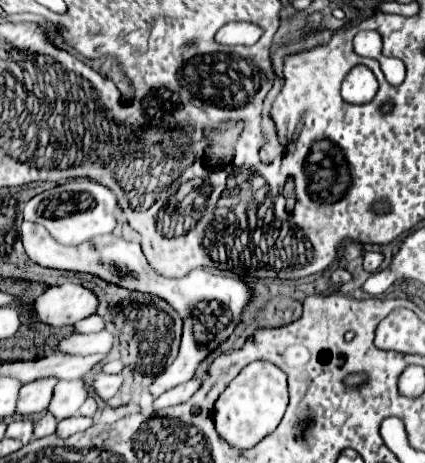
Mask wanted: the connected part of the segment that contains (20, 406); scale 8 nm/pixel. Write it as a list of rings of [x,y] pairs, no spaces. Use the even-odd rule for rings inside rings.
[[[41,378],[41,380],[33,380],[33,382],[25,384],[21,388],[21,396],[17,402],[17,416],[39,414],[39,412],[47,410],[57,382],[59,382],[57,378]]]

